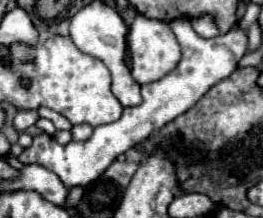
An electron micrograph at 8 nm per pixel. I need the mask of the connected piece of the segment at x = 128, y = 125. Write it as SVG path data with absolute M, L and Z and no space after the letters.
M171 21L171 29L173 29L179 45L183 47L183 57L181 57L179 65L171 73L167 73L163 79L141 87L141 97L143 97L141 105L125 107L119 121L97 127L93 131L91 139L87 139L87 141L71 141L67 145L59 145L47 133L39 133L33 137L31 147L23 149L23 153L19 155L19 161L21 163L27 163L27 161L39 163L39 165L51 169L63 181L63 185L67 189L87 187L89 183L99 179L105 173L105 169L121 153L135 147L139 141L143 141L143 137L149 137L155 129L161 129L163 125L167 125L167 121L173 121L179 113L185 113L187 109L191 109L191 105L195 105L195 101L199 101L199 97L203 97L203 93L207 93L207 89L211 89L211 85L215 85L215 81L229 77L237 69L239 59L247 51L247 33L245 31L231 29L229 33L219 35L215 39L201 39L193 31L191 25L173 25L173 21Z

